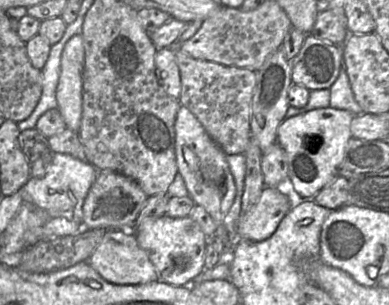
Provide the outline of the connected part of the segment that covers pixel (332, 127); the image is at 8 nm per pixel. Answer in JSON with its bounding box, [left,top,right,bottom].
[277,106,353,199]

